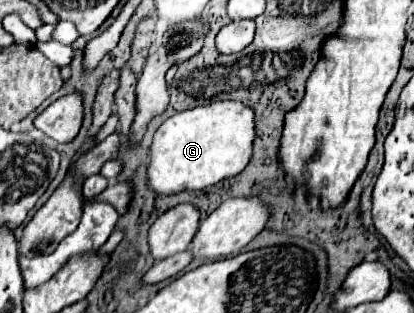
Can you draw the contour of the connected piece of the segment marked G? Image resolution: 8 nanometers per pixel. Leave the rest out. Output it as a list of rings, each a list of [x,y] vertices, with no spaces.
[[[215,101],[205,107],[193,107],[169,117],[155,133],[151,161],[147,167],[153,191],[173,195],[179,191],[197,191],[241,173],[253,153],[255,111],[241,101]]]

